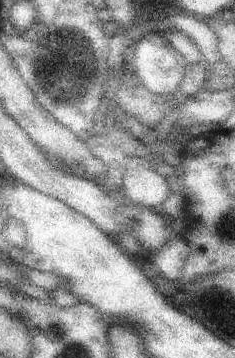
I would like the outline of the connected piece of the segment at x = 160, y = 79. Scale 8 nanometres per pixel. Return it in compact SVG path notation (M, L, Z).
M158 30L143 34L132 50L135 74L155 94L178 95L187 59Z

